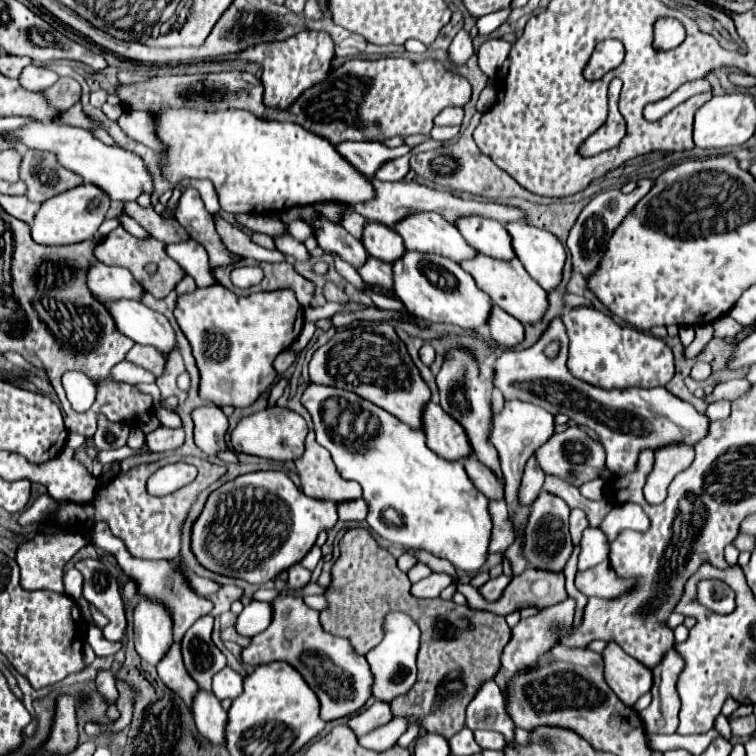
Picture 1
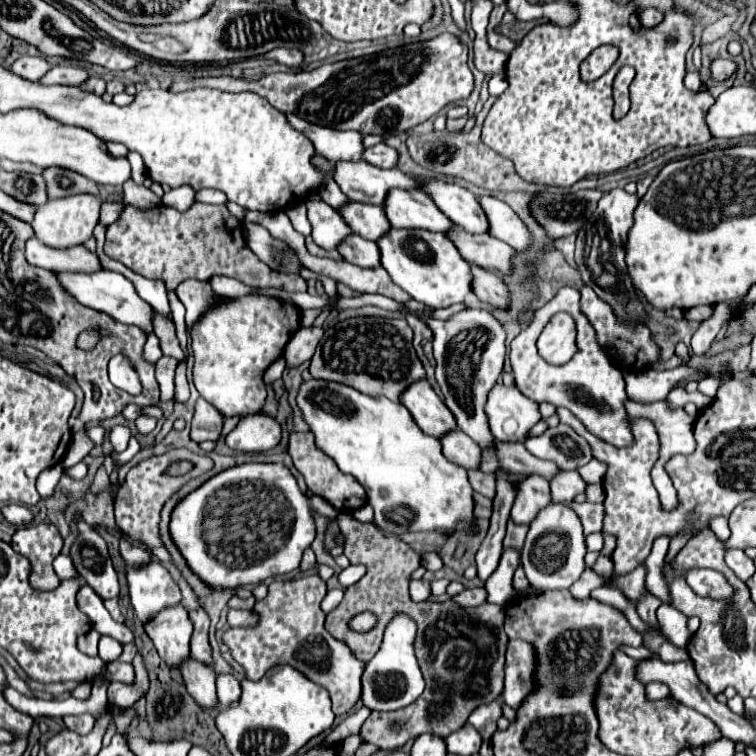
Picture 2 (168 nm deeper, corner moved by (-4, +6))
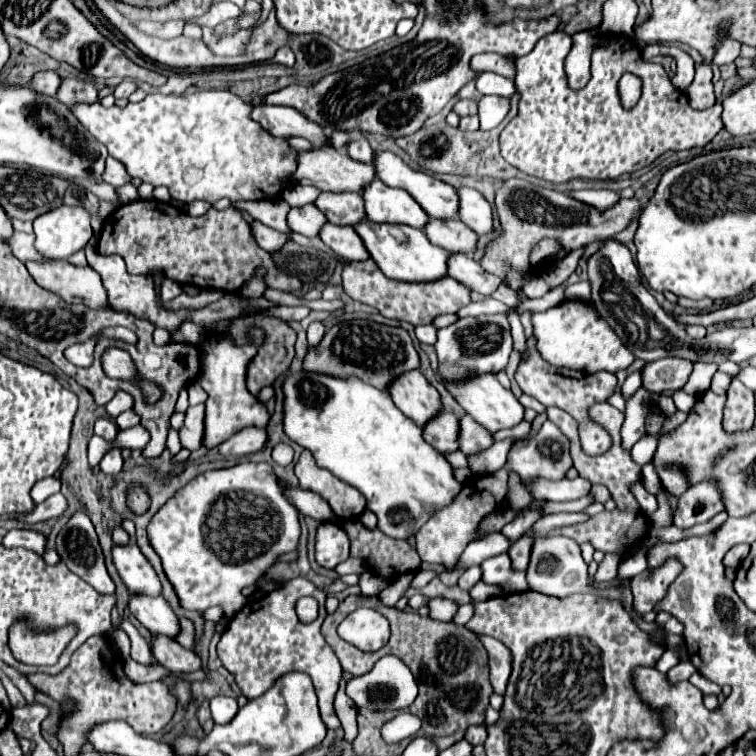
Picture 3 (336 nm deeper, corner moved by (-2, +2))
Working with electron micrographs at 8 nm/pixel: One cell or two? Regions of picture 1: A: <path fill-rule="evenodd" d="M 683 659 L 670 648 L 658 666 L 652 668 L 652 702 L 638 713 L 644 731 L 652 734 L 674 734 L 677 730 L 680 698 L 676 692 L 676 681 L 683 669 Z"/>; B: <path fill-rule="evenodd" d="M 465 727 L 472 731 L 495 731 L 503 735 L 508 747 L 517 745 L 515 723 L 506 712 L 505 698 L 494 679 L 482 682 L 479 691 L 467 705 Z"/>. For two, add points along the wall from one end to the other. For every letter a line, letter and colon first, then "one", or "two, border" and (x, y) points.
A: one
B: one

